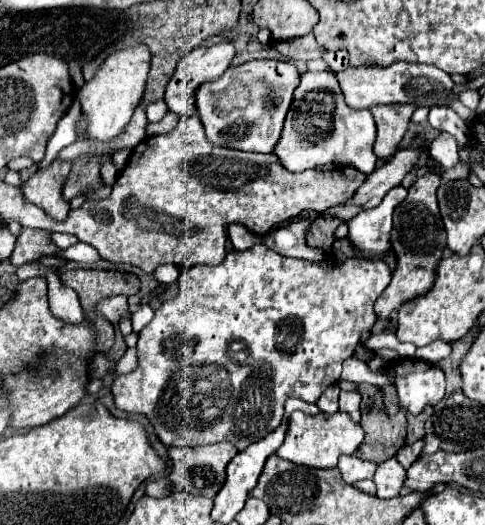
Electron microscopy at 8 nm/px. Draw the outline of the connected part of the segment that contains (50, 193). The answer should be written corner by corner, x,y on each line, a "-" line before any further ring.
53,160
49,166
39,168
21,186
25,198
35,206
43,208
51,218
63,220
71,208
61,192
69,170
71,170
69,160

